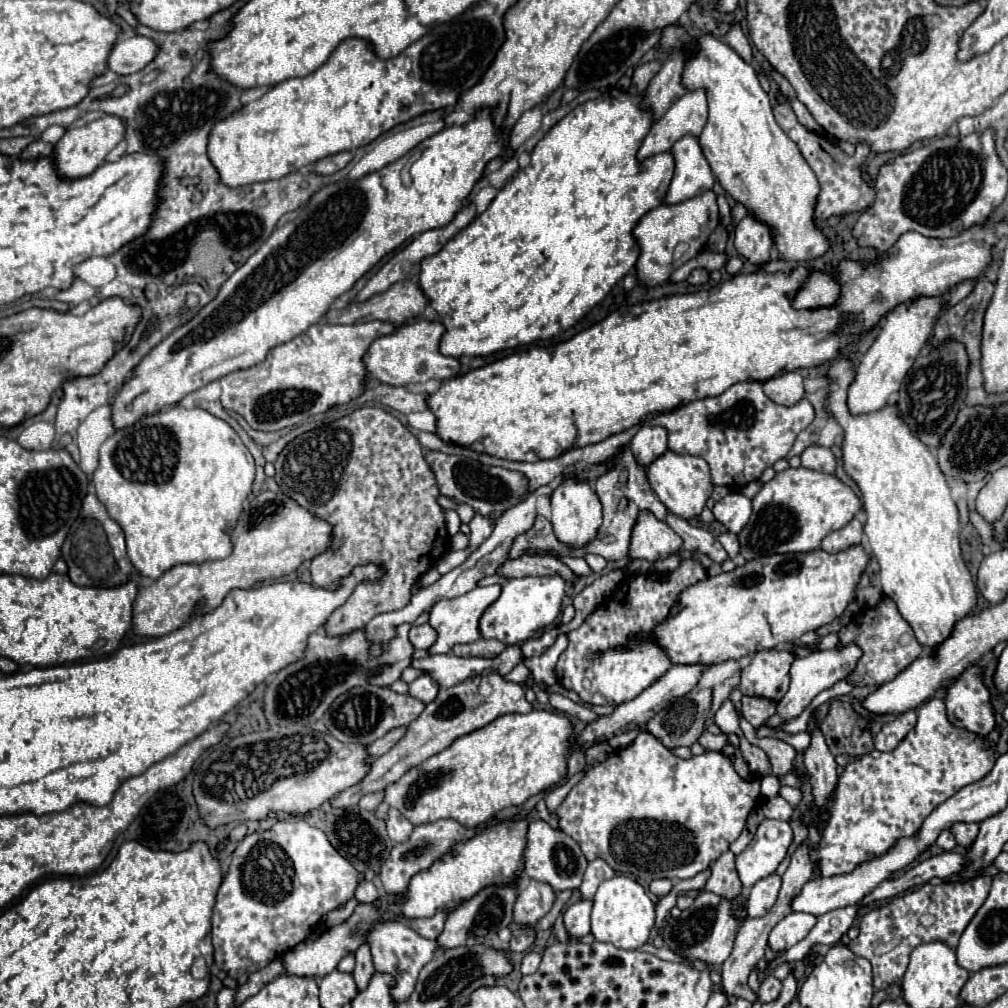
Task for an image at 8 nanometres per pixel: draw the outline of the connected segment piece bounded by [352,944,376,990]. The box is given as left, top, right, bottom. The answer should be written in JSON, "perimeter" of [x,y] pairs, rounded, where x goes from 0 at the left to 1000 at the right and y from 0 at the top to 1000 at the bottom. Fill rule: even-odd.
{"perimeter":[[[357,937],[357,940],[353,942],[353,960],[349,964],[353,976],[355,976],[355,982],[363,980],[367,968],[371,966],[371,956],[369,956],[369,948],[365,946],[365,938],[363,937]]]}

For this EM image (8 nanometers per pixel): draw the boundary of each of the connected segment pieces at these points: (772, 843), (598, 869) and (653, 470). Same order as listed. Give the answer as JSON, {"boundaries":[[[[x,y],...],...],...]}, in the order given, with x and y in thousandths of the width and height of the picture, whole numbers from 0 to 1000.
{"boundaries":[[[[758,813],[752,819],[746,835],[730,849],[730,861],[738,883],[770,865],[772,857],[780,851],[786,833],[788,827],[784,815]]],[[[587,853],[583,855],[583,861],[579,865],[579,873],[577,873],[577,879],[575,879],[575,885],[577,885],[577,891],[583,891],[587,893],[589,887],[591,887],[591,881],[595,875],[603,873],[605,869],[609,869],[609,863],[599,855],[599,853]]],[[[661,446],[655,454],[651,454],[641,464],[641,474],[647,484],[647,488],[653,492],[653,496],[671,512],[675,514],[688,514],[696,508],[700,494],[706,490],[706,478],[704,478],[704,466],[700,456],[685,450],[671,450],[667,446]]]]}

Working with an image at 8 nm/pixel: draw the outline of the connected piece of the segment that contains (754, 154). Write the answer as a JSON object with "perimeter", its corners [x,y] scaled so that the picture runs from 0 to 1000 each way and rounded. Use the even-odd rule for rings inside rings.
{"perimeter":[[[704,34],[692,42],[694,50],[683,60],[677,81],[683,89],[700,87],[702,121],[692,139],[708,175],[728,200],[734,200],[746,216],[764,226],[774,258],[802,266],[802,274],[786,296],[786,304],[790,308],[825,306],[833,296],[833,282],[821,270],[806,264],[806,258],[823,248],[823,238],[810,224],[808,216],[813,183],[806,167],[792,151],[792,145],[772,127],[764,97],[756,89],[748,67],[722,44]]]}

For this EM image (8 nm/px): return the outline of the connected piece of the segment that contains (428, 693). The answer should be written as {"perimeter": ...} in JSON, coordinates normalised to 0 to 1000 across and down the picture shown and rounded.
{"perimeter":[[[419,669],[417,673],[413,673],[407,679],[407,690],[419,694],[421,698],[425,698],[427,694],[431,694],[433,688],[435,688],[435,677],[429,671],[425,671],[425,669]]]}

